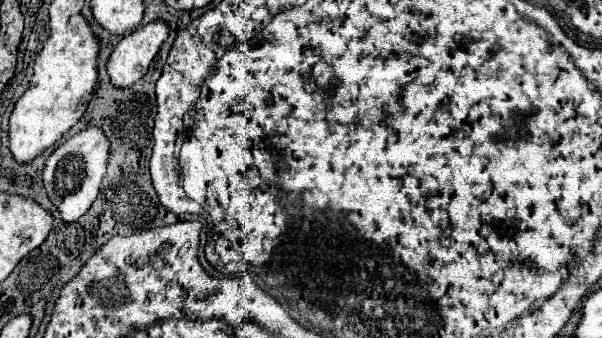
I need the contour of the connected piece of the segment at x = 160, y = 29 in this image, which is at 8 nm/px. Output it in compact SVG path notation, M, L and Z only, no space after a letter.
M157 19L125 35L107 61L107 73L111 81L119 87L131 87L135 81L139 81L147 73L149 63L169 33L169 23Z

